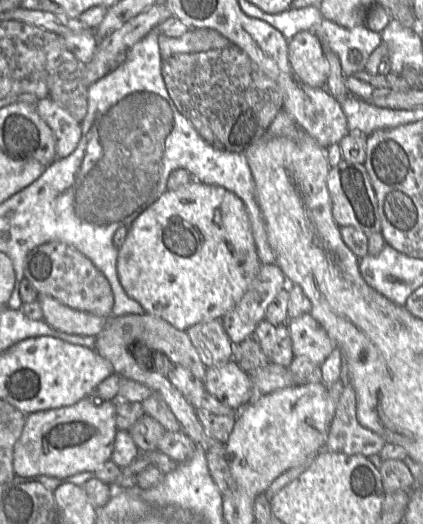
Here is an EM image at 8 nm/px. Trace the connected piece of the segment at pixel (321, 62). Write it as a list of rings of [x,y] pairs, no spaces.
[[[301,31],[288,41],[288,58],[299,81],[310,87],[325,87],[329,64],[320,39],[312,31]]]

